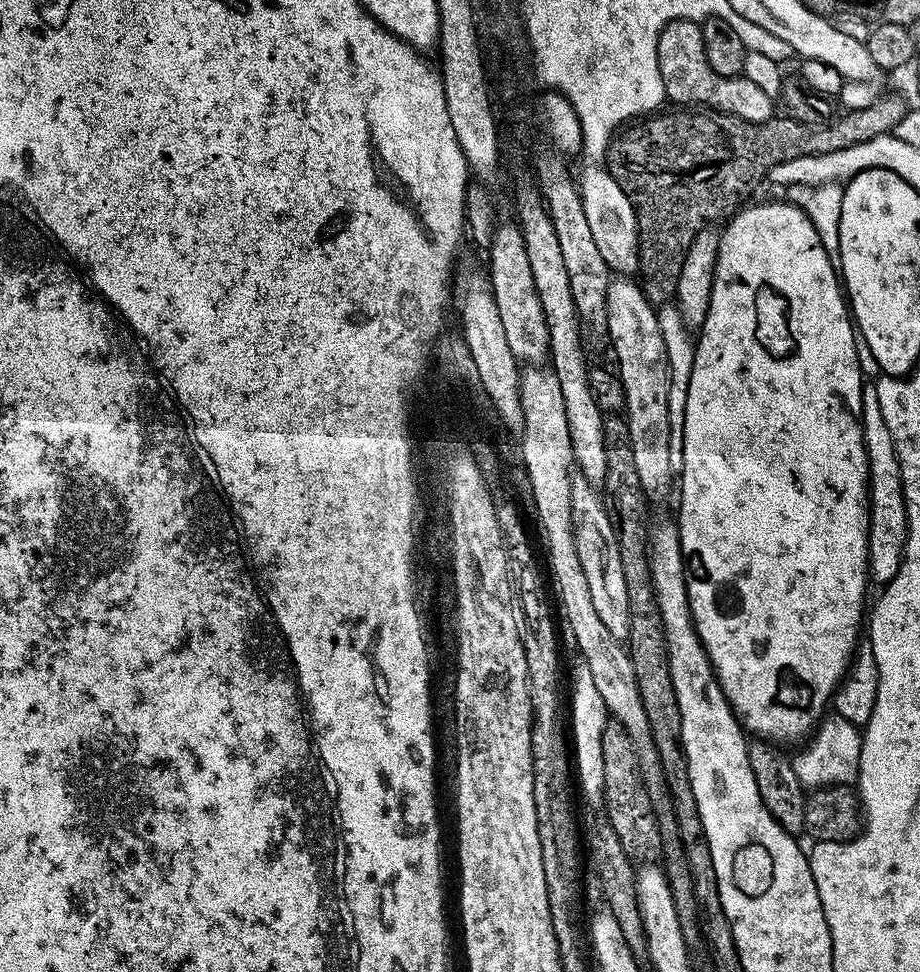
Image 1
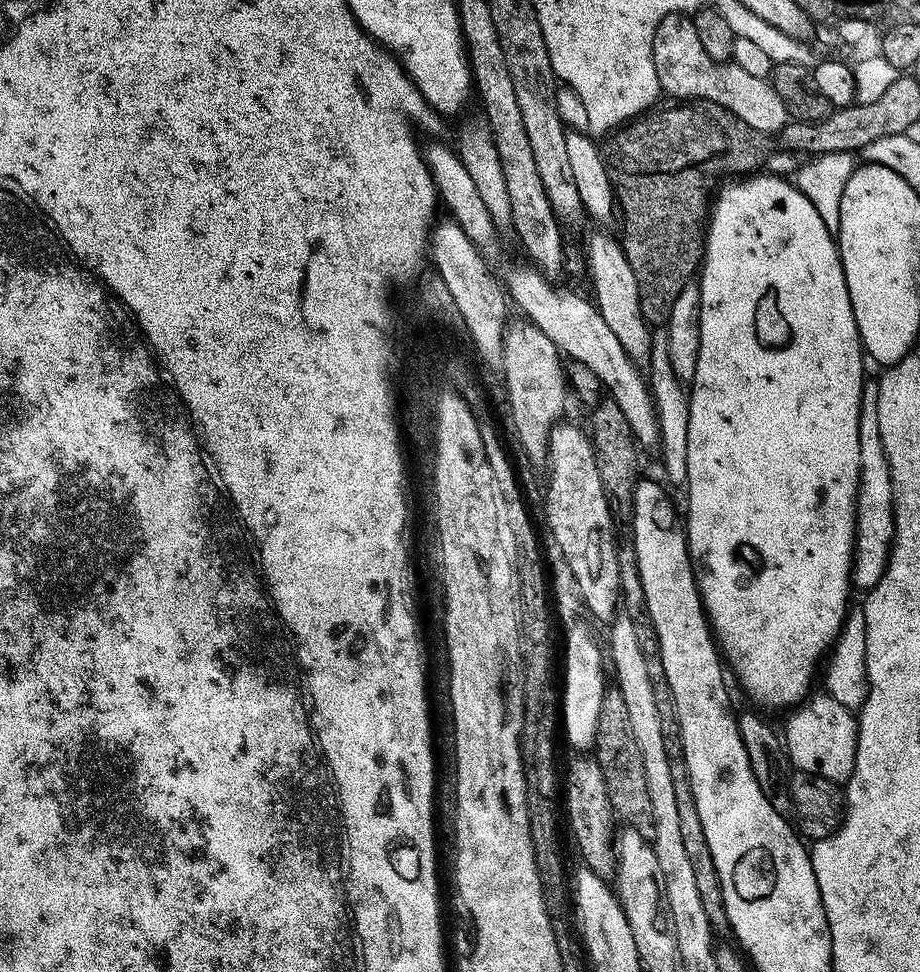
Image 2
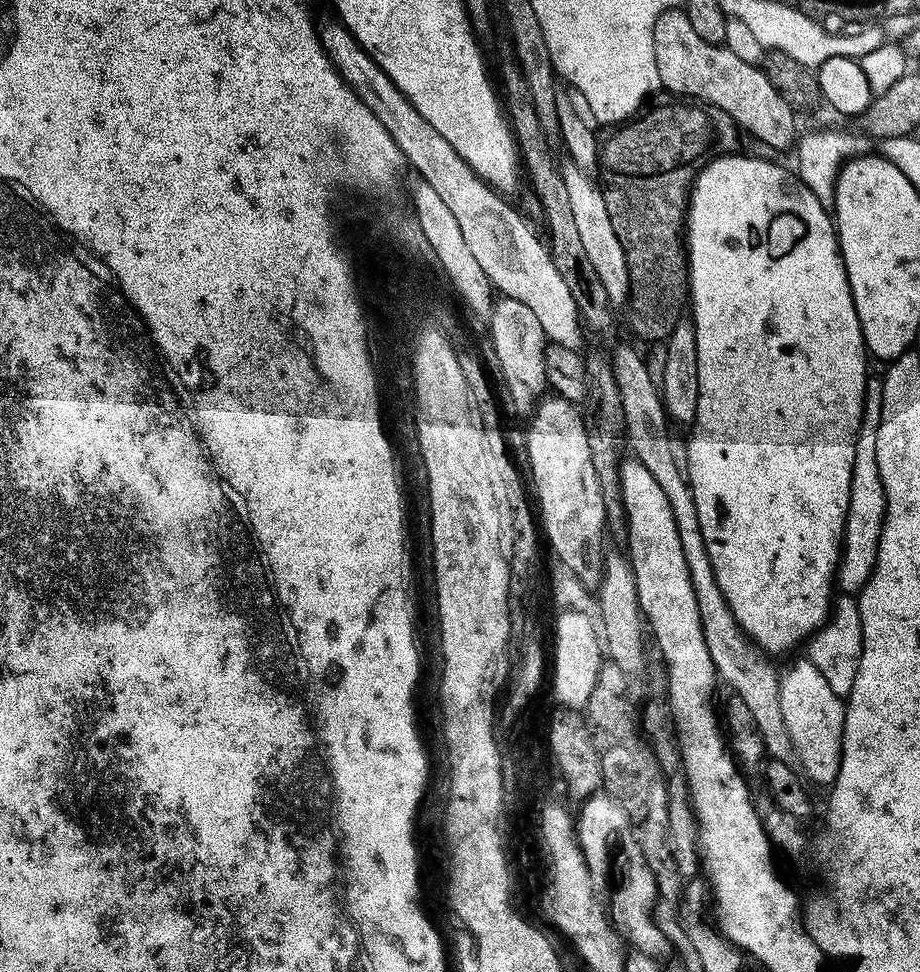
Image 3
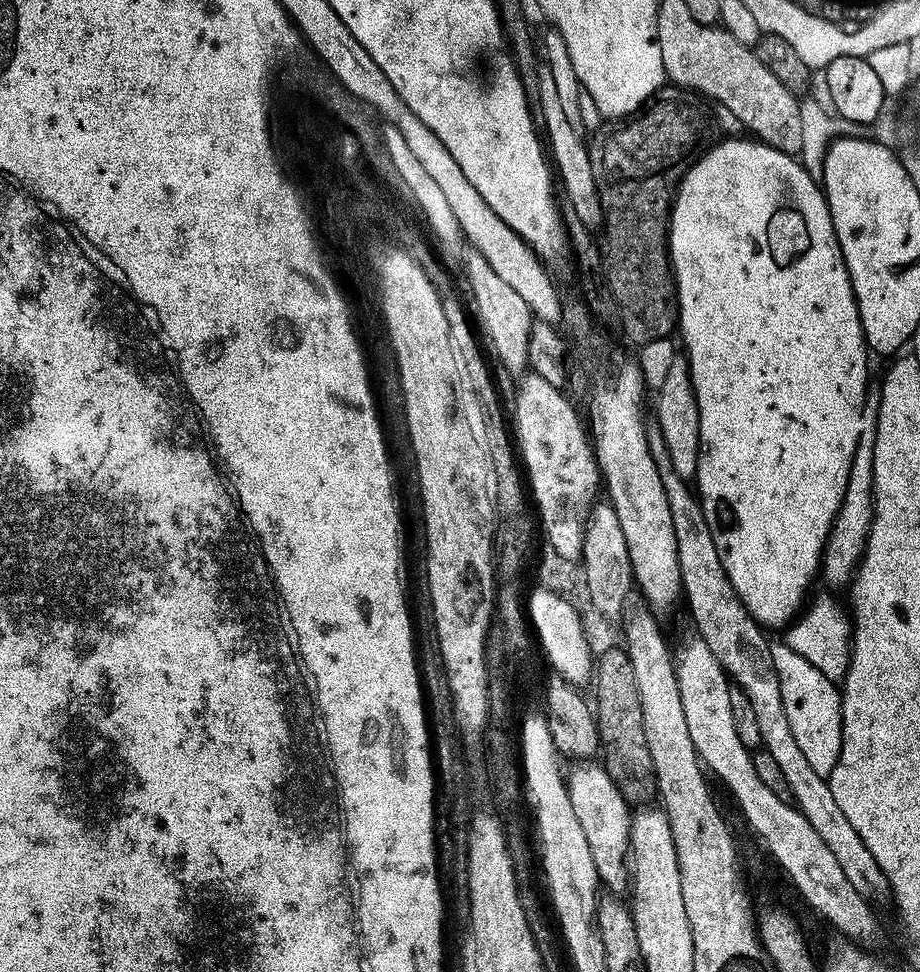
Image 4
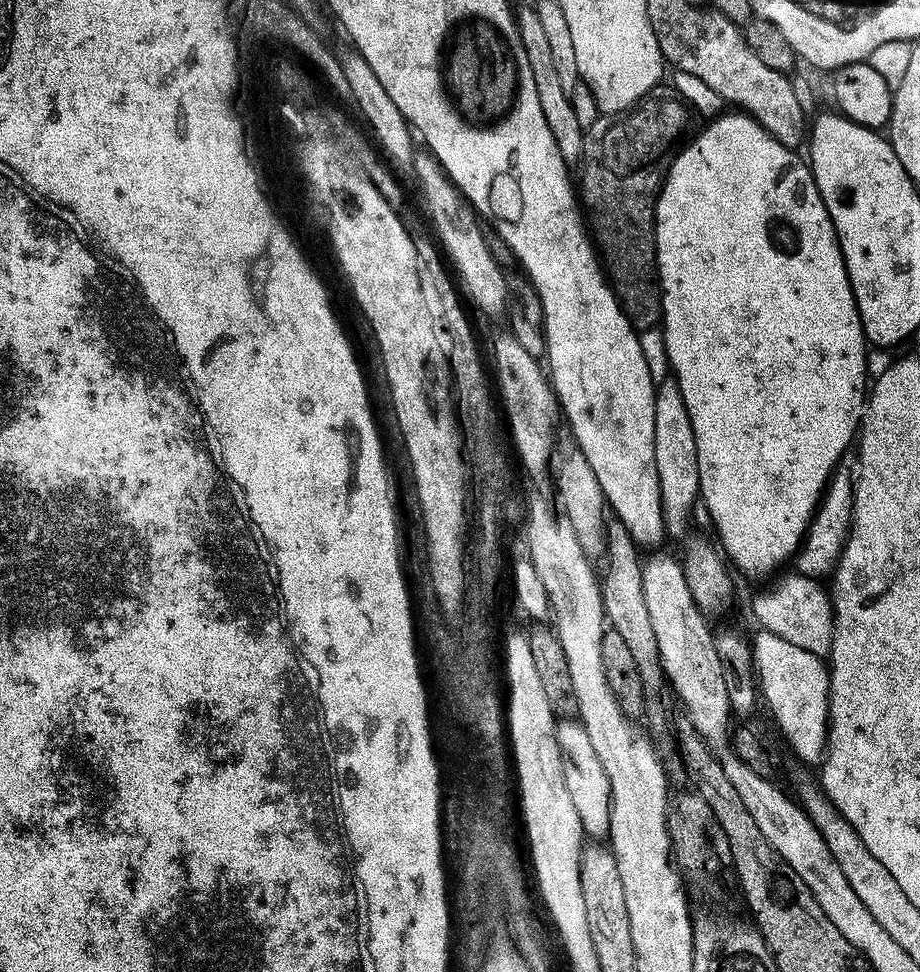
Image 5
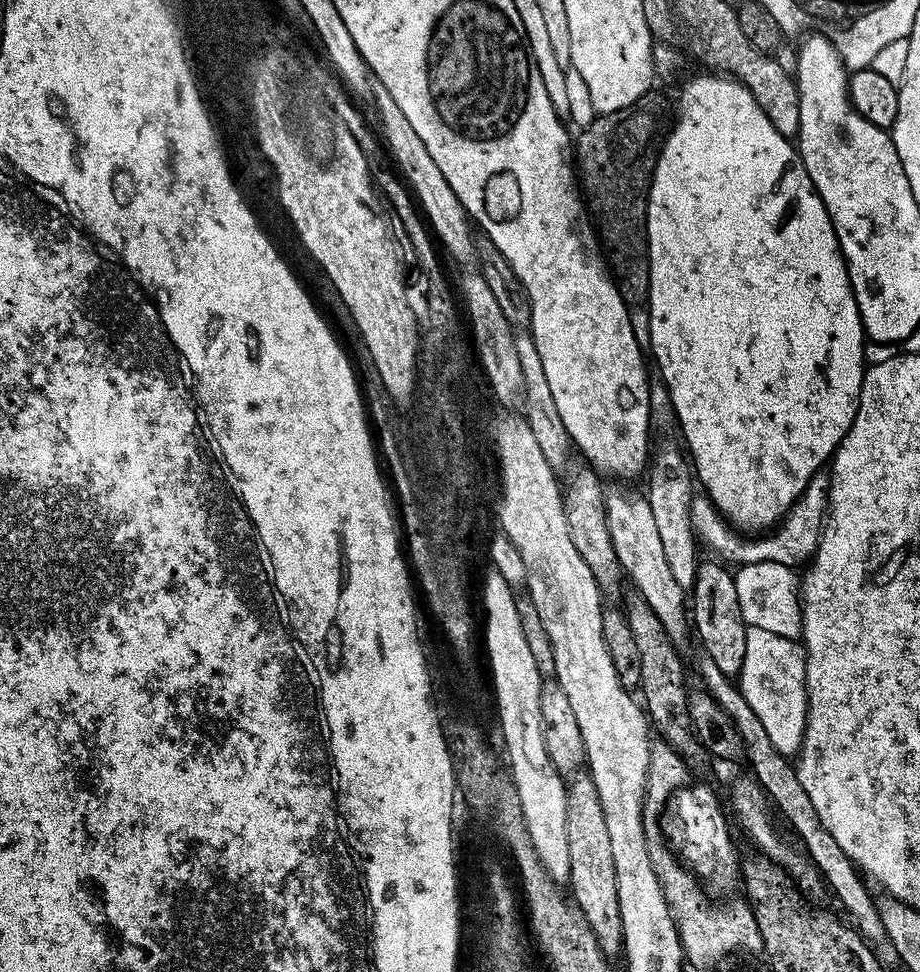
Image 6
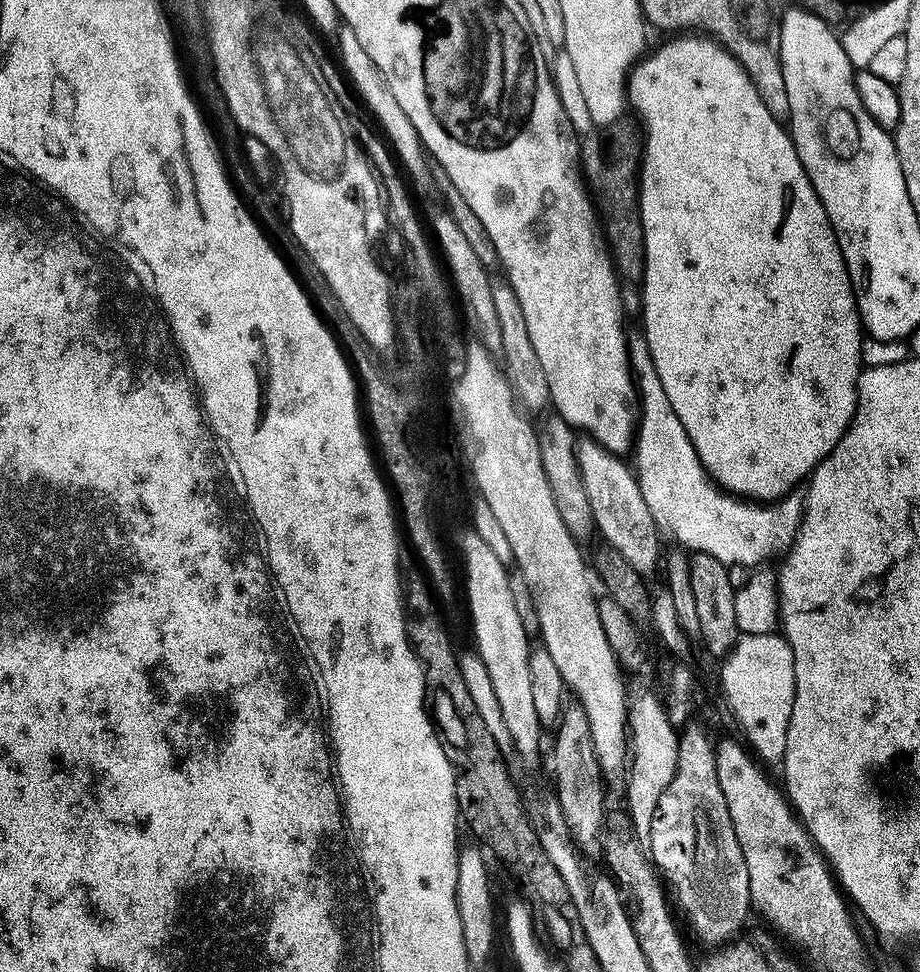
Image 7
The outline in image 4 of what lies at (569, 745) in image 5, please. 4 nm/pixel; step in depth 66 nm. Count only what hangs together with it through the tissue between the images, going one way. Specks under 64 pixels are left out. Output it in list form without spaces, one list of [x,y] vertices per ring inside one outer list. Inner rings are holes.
[[[580,762],[576,769],[566,776],[570,806],[574,806],[574,815],[582,825],[582,834],[590,845],[590,858],[594,858],[596,875],[608,886],[607,891],[620,894],[630,884],[628,871],[628,829],[630,827],[629,801],[619,784],[615,784],[608,769],[596,762]]]

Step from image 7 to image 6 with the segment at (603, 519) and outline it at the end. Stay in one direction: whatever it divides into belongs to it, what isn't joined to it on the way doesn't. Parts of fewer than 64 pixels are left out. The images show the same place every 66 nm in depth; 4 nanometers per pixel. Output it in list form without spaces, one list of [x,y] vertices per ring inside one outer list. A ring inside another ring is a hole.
[[[620,488],[607,489],[604,501],[604,517],[610,530],[610,538],[614,542],[616,557],[620,562],[623,575],[636,583],[635,591],[646,602],[650,602],[650,610],[658,616],[665,632],[672,638],[678,637],[686,624],[686,592],[679,588],[670,574],[669,563],[666,562],[665,551],[662,550],[661,537],[658,535],[654,515],[643,495],[635,496],[632,492],[623,492]]]

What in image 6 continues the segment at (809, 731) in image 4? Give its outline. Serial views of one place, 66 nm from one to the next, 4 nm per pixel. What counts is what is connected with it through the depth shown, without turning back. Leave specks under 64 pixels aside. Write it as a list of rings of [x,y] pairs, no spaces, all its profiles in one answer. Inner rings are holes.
[[[746,627],[746,658],[742,658],[738,687],[762,722],[774,750],[787,758],[799,753],[808,717],[804,658],[801,645],[795,639]]]

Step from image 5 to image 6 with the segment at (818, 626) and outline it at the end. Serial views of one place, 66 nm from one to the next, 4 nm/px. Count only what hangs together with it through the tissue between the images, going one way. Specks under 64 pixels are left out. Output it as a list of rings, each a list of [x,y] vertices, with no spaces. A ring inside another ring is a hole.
[[[758,562],[741,565],[734,574],[739,612],[749,628],[773,631],[797,639],[803,631],[803,607],[797,573],[782,563]]]

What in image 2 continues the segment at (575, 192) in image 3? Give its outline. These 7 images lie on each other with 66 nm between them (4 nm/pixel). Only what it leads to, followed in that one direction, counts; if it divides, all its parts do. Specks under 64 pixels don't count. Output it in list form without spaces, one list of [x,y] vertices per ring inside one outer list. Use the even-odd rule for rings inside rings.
[[[604,232],[594,233],[586,247],[586,270],[590,276],[592,274],[592,292],[596,295],[594,306],[602,314],[602,322],[606,322],[618,342],[622,342],[622,350],[626,350],[629,358],[647,361],[654,347],[653,329],[642,318],[638,282],[634,282],[634,270],[630,270],[630,262],[626,262],[621,241]]]

